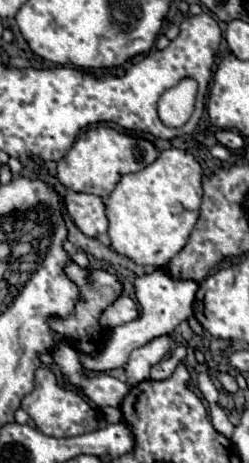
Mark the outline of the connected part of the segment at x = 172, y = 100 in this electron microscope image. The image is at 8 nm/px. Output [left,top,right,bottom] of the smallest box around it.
[157,79,197,127]

